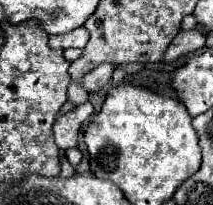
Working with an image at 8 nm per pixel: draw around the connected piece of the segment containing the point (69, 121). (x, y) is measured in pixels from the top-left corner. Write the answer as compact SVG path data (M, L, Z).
M81 103L75 109L71 109L69 113L57 117L55 125L53 125L53 137L55 143L59 147L59 158L61 164L60 176L63 178L71 177L76 173L76 170L65 157L65 151L71 147L77 147L77 137L79 137L79 127L83 121L87 121L93 115L93 105Z

